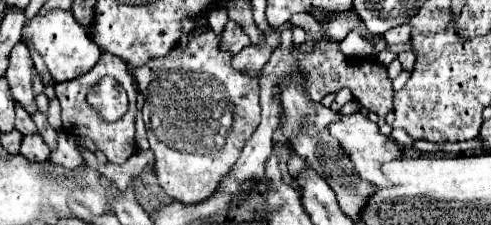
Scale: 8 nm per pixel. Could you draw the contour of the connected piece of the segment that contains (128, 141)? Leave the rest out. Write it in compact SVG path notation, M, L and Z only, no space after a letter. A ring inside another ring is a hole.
M102 53L100 61L84 75L80 75L78 79L70 79L70 81L64 81L64 83L56 83L56 97L62 105L62 127L68 135L74 135L74 137L80 137L80 135L86 135L90 139L96 141L98 149L108 157L110 163L124 163L136 149L134 145L134 117L136 117L136 89L134 89L134 79L132 75L128 73L126 69L126 63L122 63L122 59L118 59L116 55L106 55ZM104 75L112 75L116 77L116 81L122 83L122 87L126 89L128 93L128 113L118 119L116 123L106 123L102 121L98 115L96 115L96 110L87 102L86 91L96 85Z

